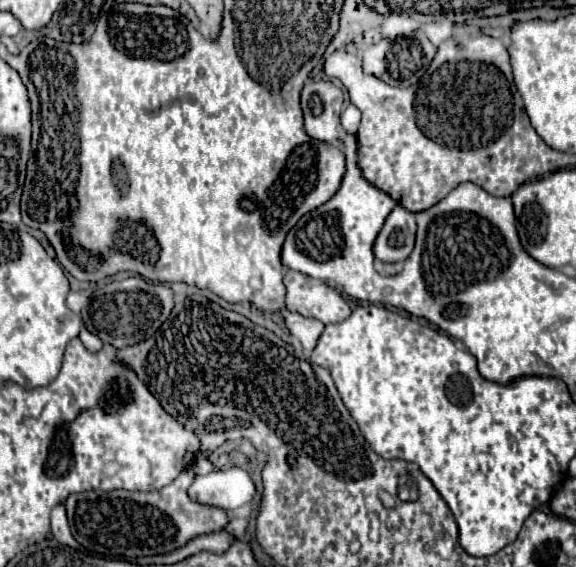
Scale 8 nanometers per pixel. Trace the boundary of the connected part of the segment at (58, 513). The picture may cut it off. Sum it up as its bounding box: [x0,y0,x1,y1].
[51,503,81,549]

